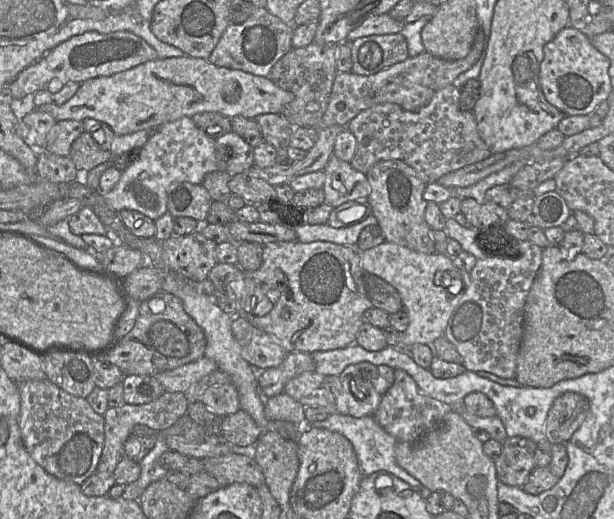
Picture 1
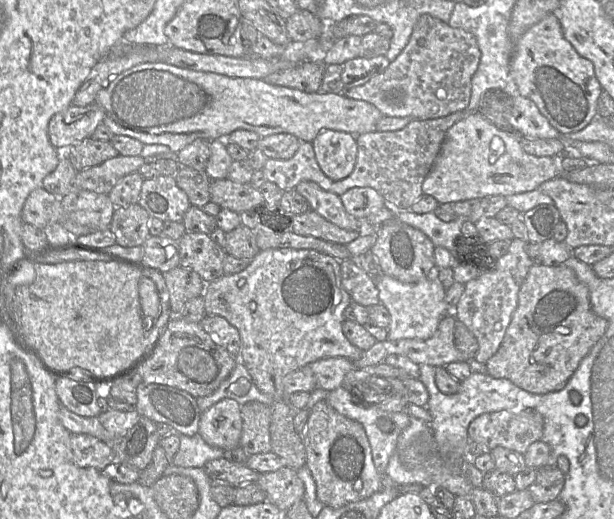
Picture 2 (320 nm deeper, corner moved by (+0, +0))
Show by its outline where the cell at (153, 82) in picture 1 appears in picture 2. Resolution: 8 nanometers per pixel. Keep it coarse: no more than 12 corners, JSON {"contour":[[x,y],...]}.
{"contour":[[162,62],[96,96],[114,135],[177,154],[236,130],[312,142],[382,113]]}

